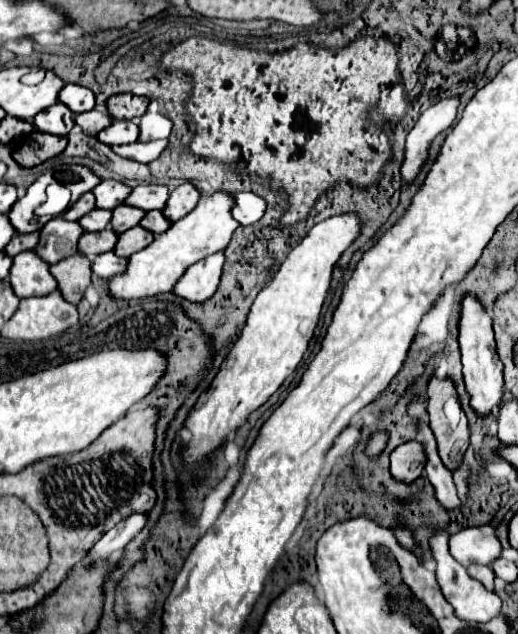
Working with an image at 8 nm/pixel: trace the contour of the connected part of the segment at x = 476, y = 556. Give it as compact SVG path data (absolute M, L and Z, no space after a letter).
M490 526L464 528L450 536L450 554L462 564L490 566L502 552L502 544Z

